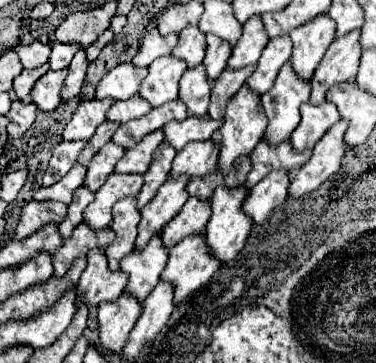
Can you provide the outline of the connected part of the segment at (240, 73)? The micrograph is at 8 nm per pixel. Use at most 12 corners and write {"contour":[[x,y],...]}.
{"contour":[[255,65],[225,69],[211,89],[209,115],[221,119],[227,101],[245,85]]}

